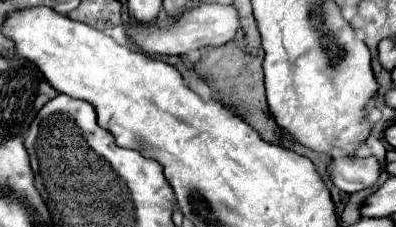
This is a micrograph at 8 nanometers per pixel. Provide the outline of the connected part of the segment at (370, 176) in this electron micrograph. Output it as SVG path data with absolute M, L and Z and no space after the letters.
M342 157L330 165L332 181L344 193L356 193L372 187L380 177L380 163L376 157Z

